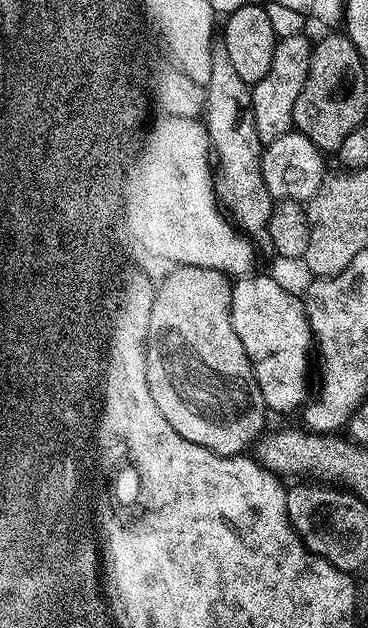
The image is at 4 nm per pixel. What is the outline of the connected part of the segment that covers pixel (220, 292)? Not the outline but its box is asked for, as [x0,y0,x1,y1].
[144,265,266,455]

